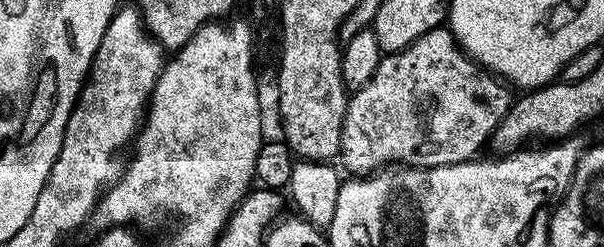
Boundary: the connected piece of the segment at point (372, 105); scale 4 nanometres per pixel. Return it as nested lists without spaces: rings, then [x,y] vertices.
[[[448,27],[431,30],[402,52],[382,55],[373,81],[352,93],[343,122],[339,160],[353,174],[365,174],[392,165],[389,164],[392,160],[398,160],[398,165],[415,168],[434,168],[472,160],[484,144],[486,147],[490,143],[497,123],[507,114],[511,103],[508,91],[504,79],[476,64],[463,51]]]

